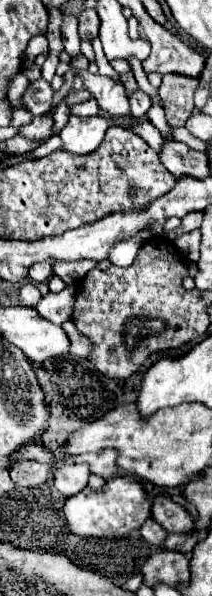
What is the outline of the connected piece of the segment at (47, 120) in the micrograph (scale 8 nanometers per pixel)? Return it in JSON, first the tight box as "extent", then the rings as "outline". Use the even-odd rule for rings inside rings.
{"extent":[18,114,54,142],"outline":[[[44,114],[40,118],[34,118],[30,124],[20,126],[18,134],[32,142],[46,142],[52,136],[52,130],[54,130],[54,118],[52,114]]]}

